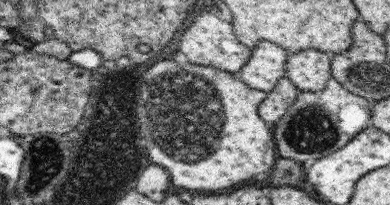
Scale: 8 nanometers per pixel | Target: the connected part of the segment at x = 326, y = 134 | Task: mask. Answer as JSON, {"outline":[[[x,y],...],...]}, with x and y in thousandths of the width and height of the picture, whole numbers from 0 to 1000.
{"outline":[[[846,376],[836,420],[818,444],[774,444],[769,439],[759,488],[733,532],[723,576],[697,620],[705,722],[715,766],[738,771],[792,805],[821,771],[846,761],[867,741],[900,673],[908,673],[926,634],[951,615],[951,512],[941,478],[918,468],[887,424],[877,420],[856,376]]]}

